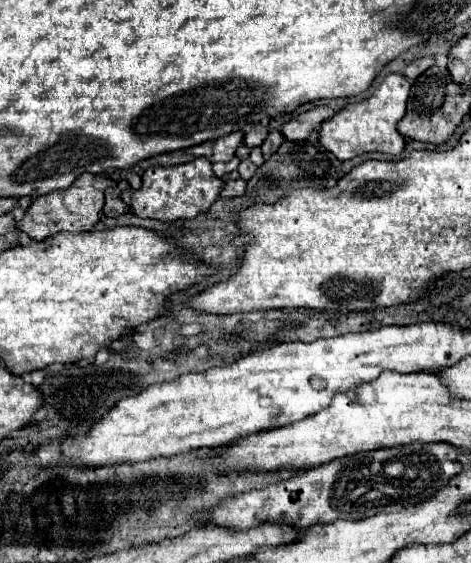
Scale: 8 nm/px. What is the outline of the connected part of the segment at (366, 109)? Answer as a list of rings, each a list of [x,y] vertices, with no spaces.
[[[387,74],[371,98],[349,104],[331,120],[325,120],[321,126],[319,142],[323,142],[323,146],[339,160],[351,160],[361,152],[385,152],[399,156],[405,148],[405,138],[397,132],[397,122],[405,114],[409,90],[411,84],[403,74]]]

